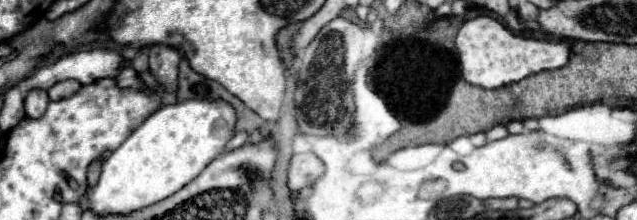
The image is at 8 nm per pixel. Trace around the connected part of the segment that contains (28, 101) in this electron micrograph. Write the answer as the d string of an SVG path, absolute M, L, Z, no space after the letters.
M33 88L25 98L25 114L29 118L39 118L39 116L43 116L47 104L49 104L47 92L41 88Z

